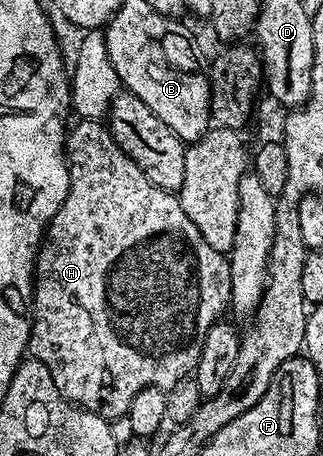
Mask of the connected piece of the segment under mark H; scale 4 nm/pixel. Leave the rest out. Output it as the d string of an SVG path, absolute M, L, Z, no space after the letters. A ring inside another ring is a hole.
M103 120L76 121L77 125L67 130L66 156L68 159L68 194L52 216L48 228L44 230L44 240L38 246L36 264L34 266L34 288L32 290L32 307L30 316L32 330L28 340L27 352L35 360L40 361L46 371L54 379L54 387L62 391L62 395L73 405L88 409L105 419L123 418L127 414L130 403L146 387L153 385L162 390L173 389L180 381L189 380L196 372L199 356L202 353L207 332L213 324L225 315L232 300L232 284L230 283L230 267L225 254L214 251L206 239L202 239L202 231L190 223L190 215L182 211L179 196L175 192L158 187L142 175L140 168L122 151L122 147L112 138L107 124Z

